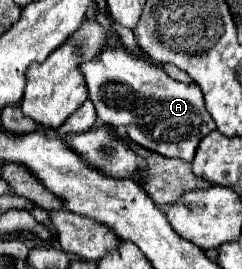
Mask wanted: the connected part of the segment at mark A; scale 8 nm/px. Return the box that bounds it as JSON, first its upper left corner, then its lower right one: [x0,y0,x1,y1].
[81,44,215,162]

